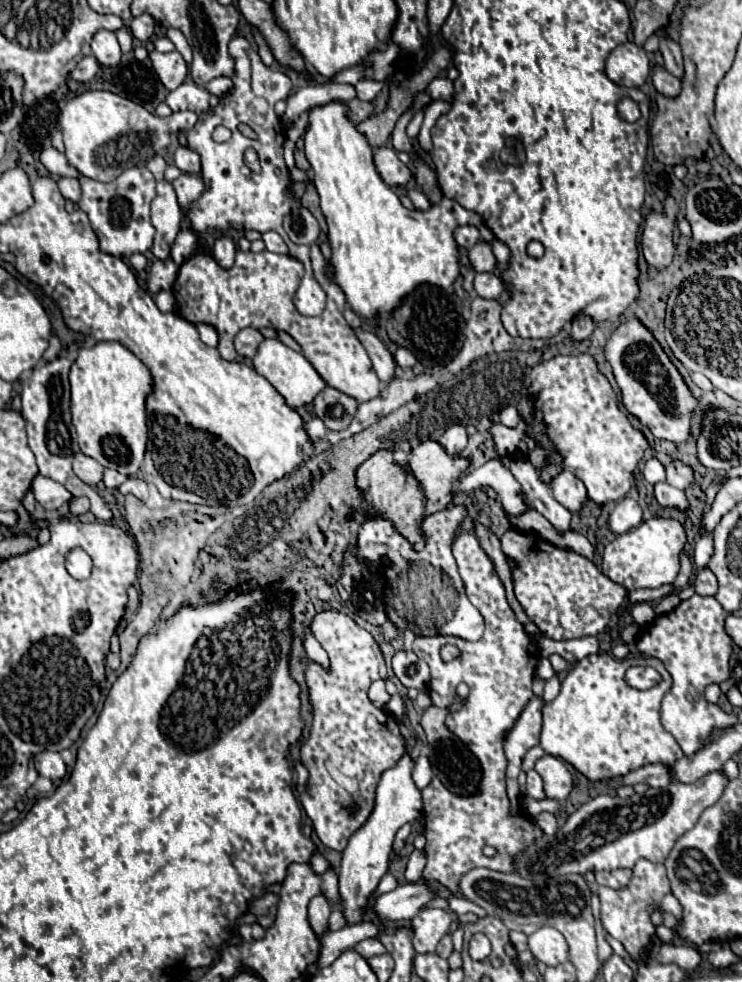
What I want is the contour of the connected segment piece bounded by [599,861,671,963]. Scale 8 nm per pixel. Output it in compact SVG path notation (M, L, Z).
M637 861L637 865L633 867L631 881L625 889L609 889L605 885L599 887L603 929L609 935L613 935L617 941L621 941L627 953L637 963L647 961L647 945L655 937L655 925L649 919L649 905L651 901L661 901L669 891L671 887L669 887L669 879L665 873L665 865L651 863L651 861Z

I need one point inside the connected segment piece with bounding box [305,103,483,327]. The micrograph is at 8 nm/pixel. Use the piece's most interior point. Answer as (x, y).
(380, 251)

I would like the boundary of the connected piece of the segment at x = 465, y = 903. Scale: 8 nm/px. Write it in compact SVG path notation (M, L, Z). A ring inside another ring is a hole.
M453 896L448 898L447 902L449 908L457 915L462 915L463 912L474 912L480 918L486 916L486 912L481 907L465 898Z

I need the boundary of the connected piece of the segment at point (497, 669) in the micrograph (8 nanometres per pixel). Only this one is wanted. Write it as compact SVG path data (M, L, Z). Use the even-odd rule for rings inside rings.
M461 531L453 541L453 555L459 567L459 575L465 583L469 601L481 611L485 619L485 633L479 641L463 641L449 635L417 635L411 643L411 651L425 659L431 667L431 699L435 707L451 707L455 701L457 685L467 683L469 695L461 709L447 715L447 729L455 733L479 759L483 767L483 781L475 797L457 797L447 791L437 777L423 789L423 821L425 821L425 857L427 865L423 871L425 881L437 881L457 895L457 883L461 875L475 867L487 867L495 871L513 871L511 857L533 843L541 829L523 815L509 817L509 799L505 793L505 767L507 759L503 753L503 737L513 727L517 715L533 697L531 681L535 675L535 663L539 657L537 643L525 633L517 621L513 609L507 603L505 587L499 575L493 571L493 561L479 545L475 535ZM451 643L459 649L459 657L451 663L439 661L441 645ZM483 845L497 849L495 857L483 855Z

